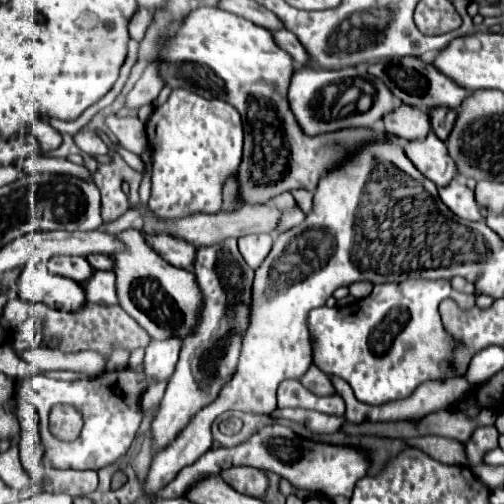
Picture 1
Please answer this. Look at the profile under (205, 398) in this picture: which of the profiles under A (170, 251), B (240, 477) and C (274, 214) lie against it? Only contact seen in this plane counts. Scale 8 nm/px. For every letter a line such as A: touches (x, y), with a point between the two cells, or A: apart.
A: touches (196, 257)
B: apart
C: touches (216, 243)

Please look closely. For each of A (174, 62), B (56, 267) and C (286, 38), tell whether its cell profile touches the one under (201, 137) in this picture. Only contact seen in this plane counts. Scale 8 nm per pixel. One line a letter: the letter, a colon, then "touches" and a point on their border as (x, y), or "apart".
A: touches (227, 103)
B: apart
C: apart

